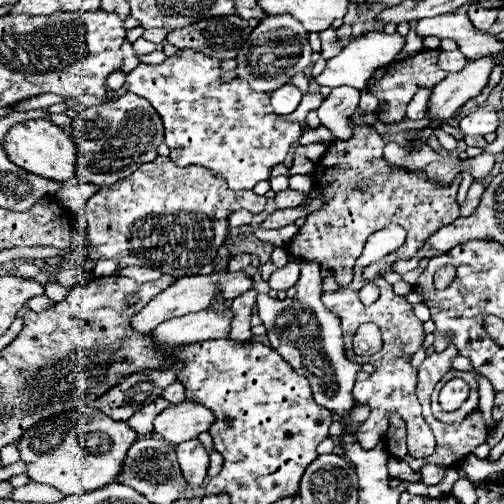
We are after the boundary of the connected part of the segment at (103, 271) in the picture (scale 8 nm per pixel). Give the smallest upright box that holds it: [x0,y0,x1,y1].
[92,260,120,278]

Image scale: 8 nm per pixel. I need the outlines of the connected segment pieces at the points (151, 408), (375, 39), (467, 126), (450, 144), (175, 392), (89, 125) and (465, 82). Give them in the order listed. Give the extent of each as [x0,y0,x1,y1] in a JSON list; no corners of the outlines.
[[128,396,170,434],[316,32,404,90],[460,106,500,138],[432,127,457,151],[162,382,186,404],[70,92,164,186],[428,56,494,120]]

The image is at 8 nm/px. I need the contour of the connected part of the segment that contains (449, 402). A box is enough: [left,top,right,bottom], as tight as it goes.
[440,380,468,410]

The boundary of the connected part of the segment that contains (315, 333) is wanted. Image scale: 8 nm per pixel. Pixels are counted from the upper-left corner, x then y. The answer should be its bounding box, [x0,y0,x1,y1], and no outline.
[258,264,360,416]

